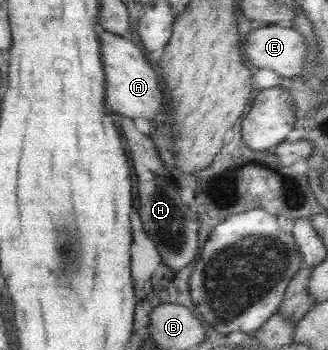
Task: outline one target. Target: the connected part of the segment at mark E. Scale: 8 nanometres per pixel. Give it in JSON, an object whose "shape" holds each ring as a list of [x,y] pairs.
{"shape":[[[291,27],[253,28],[242,44],[242,56],[249,67],[268,69],[279,77],[299,75],[306,55],[302,35]]]}

